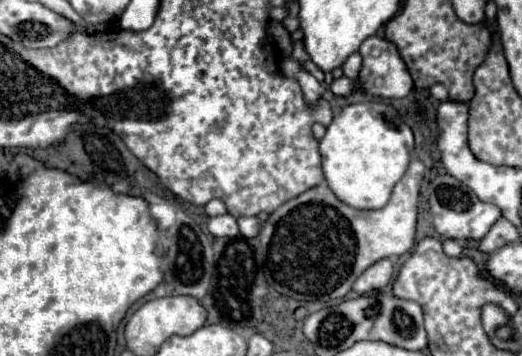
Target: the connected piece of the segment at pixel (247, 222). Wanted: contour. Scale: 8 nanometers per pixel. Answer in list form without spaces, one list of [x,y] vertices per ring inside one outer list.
[[[243,216],[243,218],[237,218],[237,222],[239,222],[239,230],[241,230],[241,234],[245,236],[245,238],[253,238],[253,236],[257,236],[257,232],[259,232],[259,220],[257,218],[253,218],[253,216]]]

